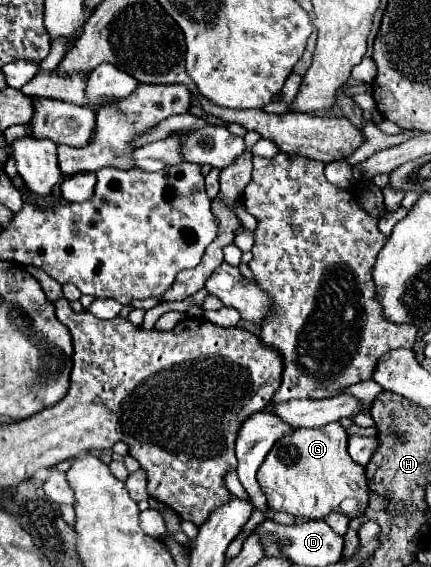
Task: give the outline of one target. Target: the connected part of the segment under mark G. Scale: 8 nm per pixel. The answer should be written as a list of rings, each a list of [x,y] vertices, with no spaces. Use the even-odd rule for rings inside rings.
[[[340,423],[320,429],[294,429],[284,435],[258,469],[258,483],[270,509],[286,511],[294,517],[322,519],[332,511],[356,517],[366,509],[364,467],[358,467],[348,455],[348,433]]]

